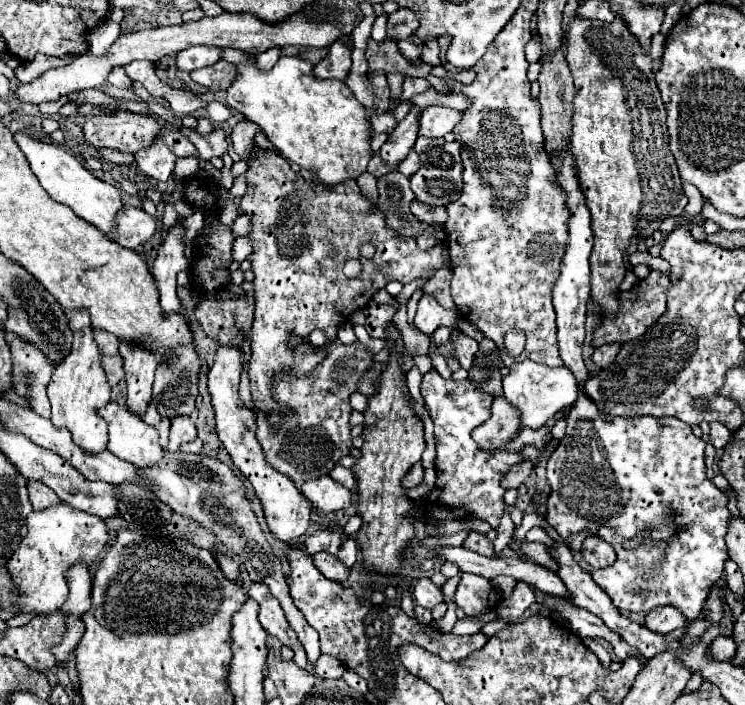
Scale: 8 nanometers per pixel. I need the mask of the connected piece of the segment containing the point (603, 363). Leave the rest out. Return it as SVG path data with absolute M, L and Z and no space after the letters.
M605 344L593 352L593 364L599 368L607 368L613 364L613 358L617 358L623 344Z

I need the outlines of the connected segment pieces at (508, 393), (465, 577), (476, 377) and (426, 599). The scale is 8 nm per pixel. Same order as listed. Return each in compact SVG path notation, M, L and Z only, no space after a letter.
M531 360L515 362L509 368L509 374L503 378L503 396L521 410L521 426L529 426L533 430L541 428L561 408L569 408L577 400L577 390L577 378L573 376L573 372L569 372L569 368L549 368Z
M461 574L461 582L457 586L457 592L453 596L453 602L469 616L479 614L485 608L497 606L495 588L489 580L473 574Z
M483 340L479 344L475 364L469 370L469 380L475 382L483 392L489 392L497 396L501 392L501 368L503 362L499 358L499 352L491 340Z
M425 576L425 578L419 578L415 582L415 586L413 586L413 600L415 600L415 604L419 604L423 608L433 608L433 606L443 602L443 594L441 594L441 588L437 588Z

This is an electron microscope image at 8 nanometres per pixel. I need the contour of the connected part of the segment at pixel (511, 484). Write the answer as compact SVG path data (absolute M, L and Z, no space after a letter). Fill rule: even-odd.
M523 460L523 462L515 464L511 468L511 472L507 474L507 478L503 480L503 486L505 488L519 488L519 484L527 480L527 476L537 468L537 464L539 462L531 462L531 460Z

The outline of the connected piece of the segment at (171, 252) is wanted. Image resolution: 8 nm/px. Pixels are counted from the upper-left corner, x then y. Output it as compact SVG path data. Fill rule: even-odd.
M179 224L165 236L165 242L157 250L157 258L151 266L151 274L155 278L157 290L159 290L159 304L165 314L169 312L181 312L181 302L177 298L177 284L175 276L177 272L185 270L189 266L189 260L185 258L185 246L183 246L183 226Z

